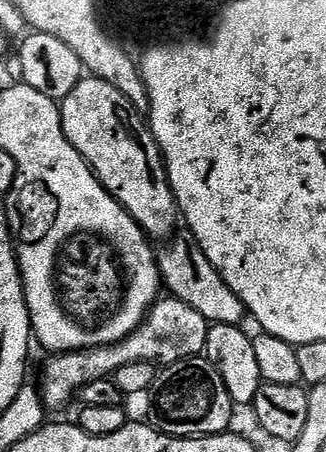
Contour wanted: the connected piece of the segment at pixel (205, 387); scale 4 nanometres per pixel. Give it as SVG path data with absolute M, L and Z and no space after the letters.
M205 358L168 364L155 377L149 393L150 423L167 436L216 436L228 431L232 411L231 395L221 374Z

